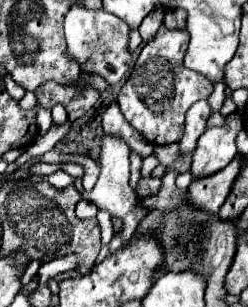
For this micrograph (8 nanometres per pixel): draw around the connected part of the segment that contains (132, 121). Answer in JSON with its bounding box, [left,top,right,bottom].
[119,27,213,145]

